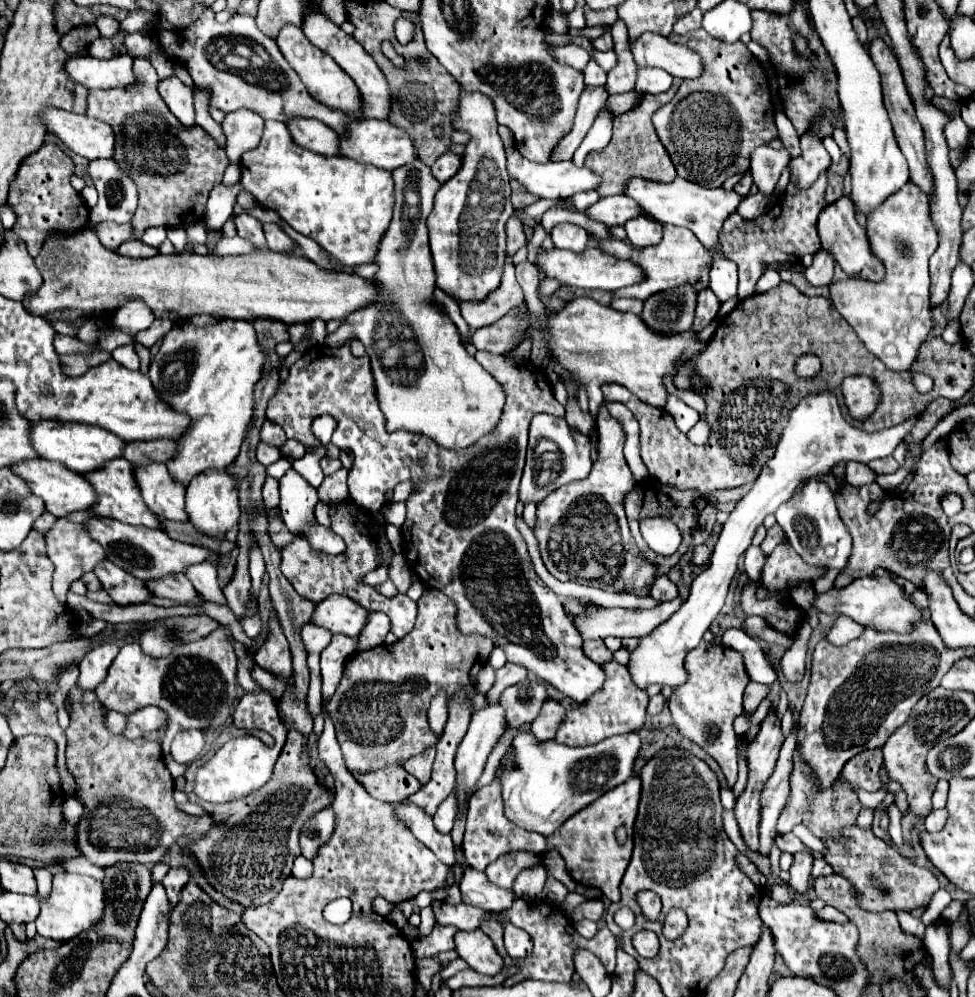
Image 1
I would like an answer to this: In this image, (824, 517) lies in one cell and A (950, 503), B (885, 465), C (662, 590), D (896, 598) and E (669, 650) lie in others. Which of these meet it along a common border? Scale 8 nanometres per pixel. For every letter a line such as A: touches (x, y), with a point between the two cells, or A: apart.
A: apart
B: apart
C: apart
D: touches (824, 592)
E: touches (795, 492)

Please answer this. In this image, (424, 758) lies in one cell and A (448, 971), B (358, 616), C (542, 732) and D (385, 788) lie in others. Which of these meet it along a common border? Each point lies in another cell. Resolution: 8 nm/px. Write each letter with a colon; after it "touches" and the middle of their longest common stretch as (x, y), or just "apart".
A: apart
B: apart
C: apart
D: touches (411, 774)

